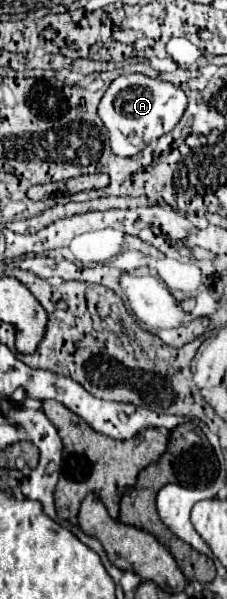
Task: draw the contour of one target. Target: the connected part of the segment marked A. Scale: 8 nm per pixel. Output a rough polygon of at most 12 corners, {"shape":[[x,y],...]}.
{"shape":[[117,77],[99,103],[113,153],[133,157],[183,117],[181,87]]}

